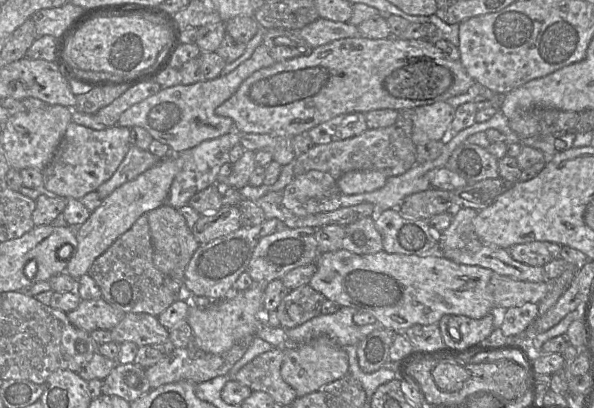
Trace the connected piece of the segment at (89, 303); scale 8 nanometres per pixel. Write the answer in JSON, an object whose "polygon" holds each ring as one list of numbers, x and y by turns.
{"polygon":[[103,298,81,300,77,308,67,313,70,323,88,333,96,329,112,330,125,313,113,308]]}

